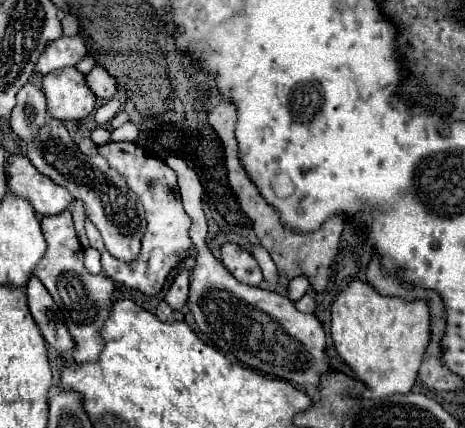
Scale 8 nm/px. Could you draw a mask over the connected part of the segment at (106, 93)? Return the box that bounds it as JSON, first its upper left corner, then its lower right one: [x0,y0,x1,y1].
[86,66,116,100]

